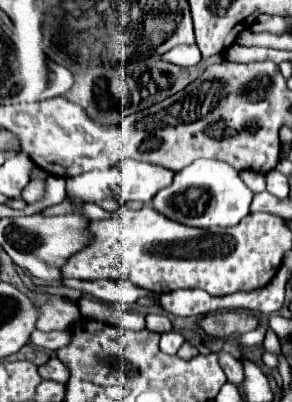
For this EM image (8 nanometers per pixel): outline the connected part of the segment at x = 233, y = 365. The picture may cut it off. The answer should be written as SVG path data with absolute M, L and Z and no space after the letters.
M218 351L216 355L218 355L218 363L222 365L222 369L224 369L228 381L232 381L234 385L242 383L242 379L244 379L244 371L242 371L240 361L234 359L234 357L232 357L230 353L226 353L226 351Z

